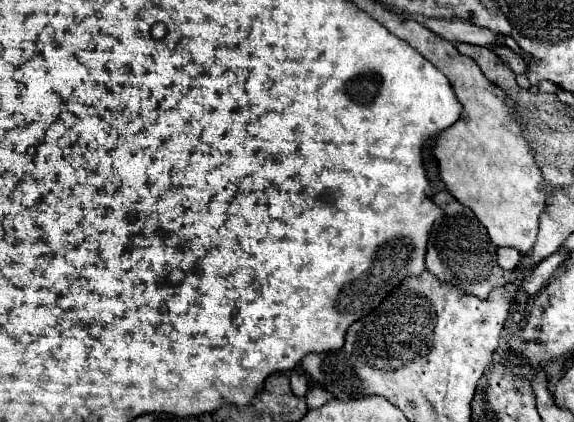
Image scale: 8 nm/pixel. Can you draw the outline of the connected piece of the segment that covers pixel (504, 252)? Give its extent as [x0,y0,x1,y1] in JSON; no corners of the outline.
[497,247,521,271]

